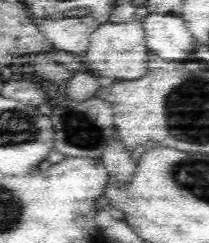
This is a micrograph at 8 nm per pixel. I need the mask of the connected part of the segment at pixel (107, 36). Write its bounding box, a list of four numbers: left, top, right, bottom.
[81,20,152,83]

